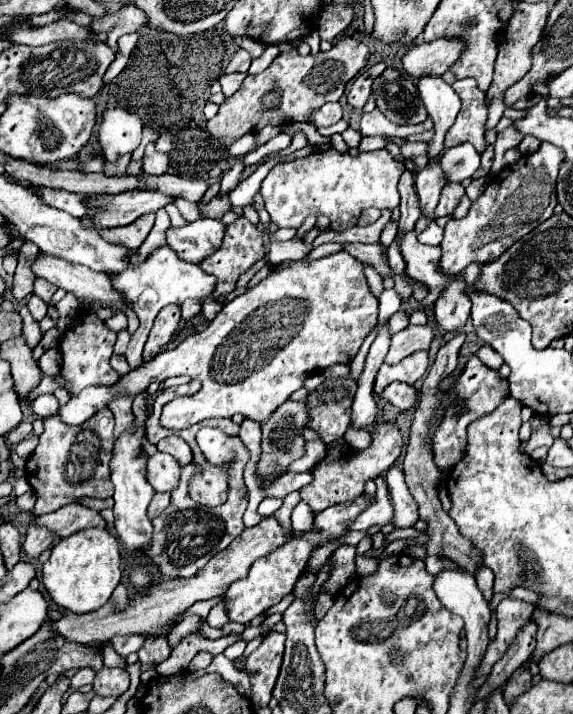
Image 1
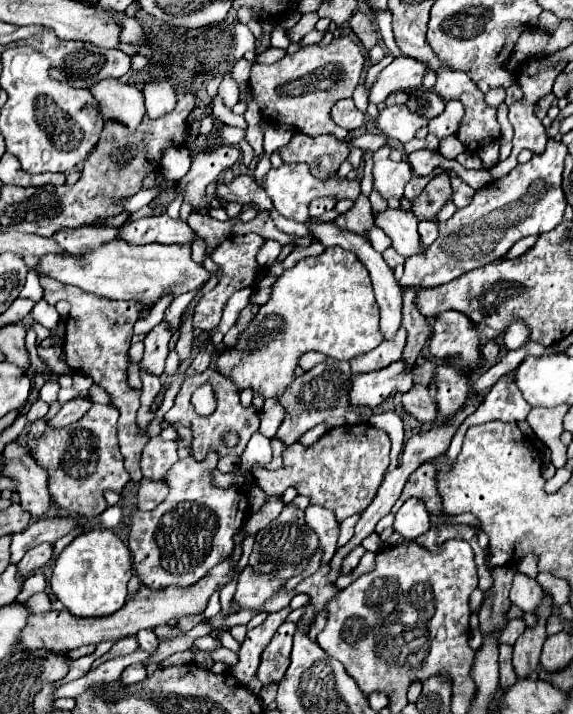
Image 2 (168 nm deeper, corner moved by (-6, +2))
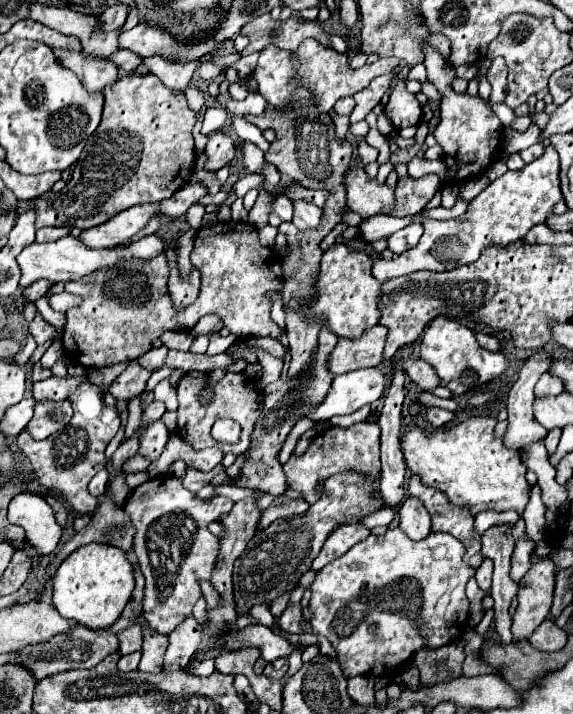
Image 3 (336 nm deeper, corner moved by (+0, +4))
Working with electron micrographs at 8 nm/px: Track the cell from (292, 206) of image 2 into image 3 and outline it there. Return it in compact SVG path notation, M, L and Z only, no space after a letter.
M249 173L249 175L245 175L243 179L239 179L235 185L235 193L237 193L237 197L243 197L247 191L251 191L251 189L261 189L261 187L265 187L265 179L261 177L261 175L257 175L257 173Z

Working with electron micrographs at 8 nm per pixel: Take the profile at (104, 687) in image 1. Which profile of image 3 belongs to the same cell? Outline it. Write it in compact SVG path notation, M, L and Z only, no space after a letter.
M135 651L135 653L129 653L129 655L121 655L121 659L119 659L119 663L117 663L117 667L119 667L121 671L133 671L133 669L137 669L137 665L139 665L137 651Z

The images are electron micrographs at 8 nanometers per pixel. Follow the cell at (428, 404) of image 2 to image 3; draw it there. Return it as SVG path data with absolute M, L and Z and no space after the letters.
M425 407L423 415L433 427L445 427L455 419L455 413L447 411L447 409L441 409L441 407Z

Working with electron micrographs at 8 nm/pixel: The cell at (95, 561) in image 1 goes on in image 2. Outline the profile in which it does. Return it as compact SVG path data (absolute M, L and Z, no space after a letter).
M111 529L85 531L57 557L51 589L73 617L105 617L119 611L127 603L127 583L131 575L131 551Z

